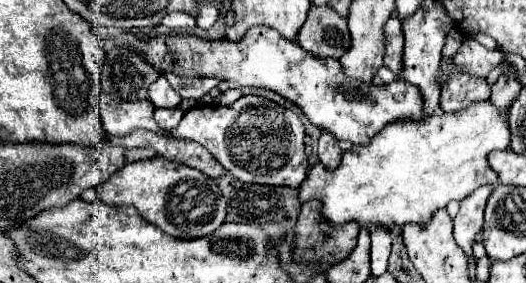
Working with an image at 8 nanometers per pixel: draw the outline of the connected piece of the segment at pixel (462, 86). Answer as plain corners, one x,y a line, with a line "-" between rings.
455,75
441,87
441,111
443,113
457,113
467,109
473,103
487,101
491,87
483,77
469,77
469,75

